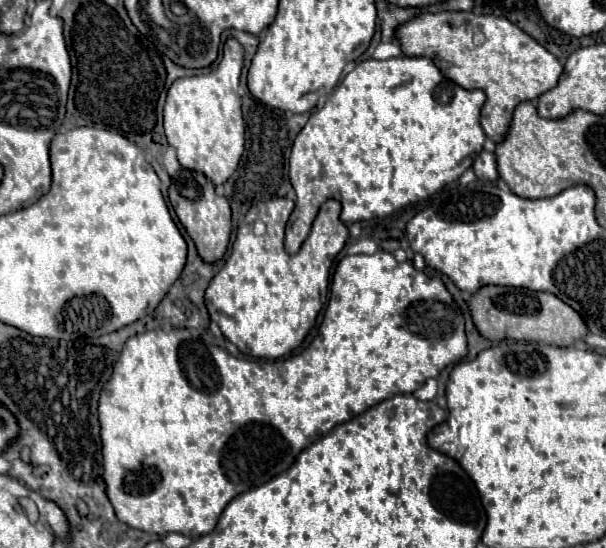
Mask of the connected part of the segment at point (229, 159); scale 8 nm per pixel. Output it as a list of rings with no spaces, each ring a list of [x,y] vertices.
[[[227,38],[223,60],[209,74],[179,78],[171,84],[165,102],[165,136],[177,150],[183,168],[203,172],[215,186],[223,184],[237,168],[245,148],[245,122],[241,116],[241,98],[237,94],[243,66],[243,46]]]

